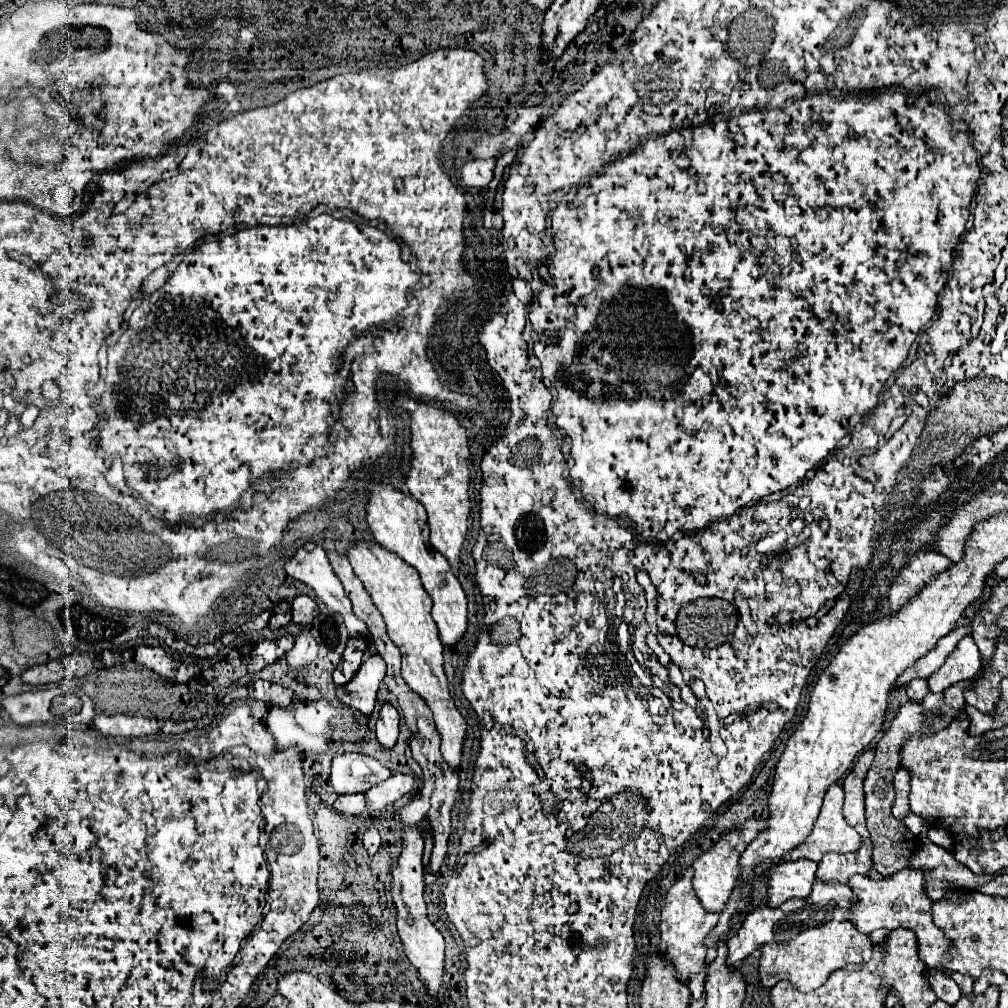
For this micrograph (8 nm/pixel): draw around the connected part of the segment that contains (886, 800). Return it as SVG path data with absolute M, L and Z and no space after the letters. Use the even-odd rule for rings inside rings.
M975 678L957 682L939 694L929 692L921 702L913 702L913 700L905 702L899 708L889 730L881 736L881 740L875 746L875 760L865 776L865 806L867 806L865 814L867 814L867 828L873 840L873 868L883 876L893 876L899 870L909 868L909 862L921 844L921 838L915 836L901 820L893 818L891 814L891 808L895 804L893 776L901 768L901 748L911 736L927 736L927 734L933 736L935 732L947 728L965 708L965 692L973 688L975 684L973 680Z

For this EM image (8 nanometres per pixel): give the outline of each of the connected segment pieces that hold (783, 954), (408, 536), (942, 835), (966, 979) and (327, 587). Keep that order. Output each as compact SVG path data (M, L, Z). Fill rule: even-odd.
M827 922L815 928L809 928L787 942L773 942L761 948L761 966L759 978L761 986L775 986L781 980L789 980L801 992L809 992L825 984L825 980L839 968L849 962L865 962L873 942L867 934L861 934L851 922Z
M371 484L369 492L371 498L367 504L367 522L373 530L375 540L419 572L423 588L433 600L431 616L439 628L441 644L443 646L457 644L467 632L467 598L459 580L451 572L449 562L429 544L429 526L427 526L425 508L415 498L387 484Z
M931 828L929 830L929 840L933 842L933 844L937 844L937 846L943 846L945 850L953 850L953 836L949 834L949 832L945 832L945 830L941 830L941 828Z
M952 972L951 977L958 984L963 994L971 994L973 992L974 980L969 975Z
M305 544L305 546L301 546L301 548L297 550L297 554L291 558L291 562L285 566L285 570L287 570L287 574L293 576L295 580L311 586L311 588L315 590L317 598L319 598L329 610L333 610L333 612L337 612L337 614L343 616L343 622L345 622L345 626L347 626L347 630L349 630L349 636L353 636L353 638L363 636L363 638L369 640L369 648L367 648L367 654L369 654L369 656L375 656L375 654L377 654L377 648L373 646L371 632L369 632L367 624L361 622L361 620L353 614L353 610L351 610L351 600L345 596L343 586L341 586L339 578L335 576L335 572L333 572L333 568L331 568L331 564L329 564L327 554L325 554L323 548L319 548L319 546L315 546L315 544Z

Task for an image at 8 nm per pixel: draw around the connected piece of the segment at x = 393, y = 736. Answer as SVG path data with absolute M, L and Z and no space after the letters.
M385 704L381 708L377 722L377 740L385 750L391 750L397 742L397 734L399 734L399 712L391 704Z

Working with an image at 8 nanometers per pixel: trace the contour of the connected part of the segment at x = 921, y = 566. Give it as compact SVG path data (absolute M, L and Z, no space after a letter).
M917 552L889 588L891 608L899 612L905 604L909 604L909 600L913 600L913 596L925 588L933 576L949 570L951 564L953 562L947 556L935 552Z

